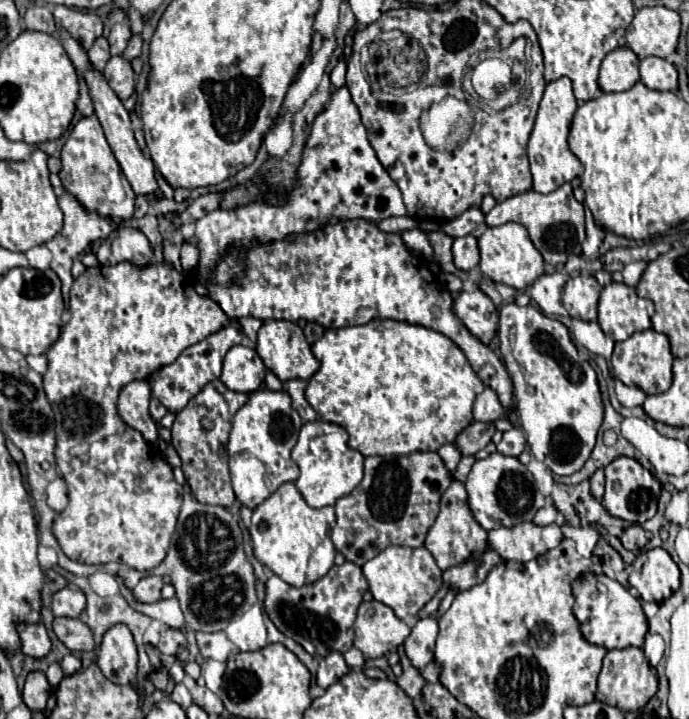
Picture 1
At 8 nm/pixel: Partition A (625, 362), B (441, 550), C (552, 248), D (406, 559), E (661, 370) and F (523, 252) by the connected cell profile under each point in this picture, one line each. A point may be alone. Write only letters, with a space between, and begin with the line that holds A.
A E
B
C
D
F

